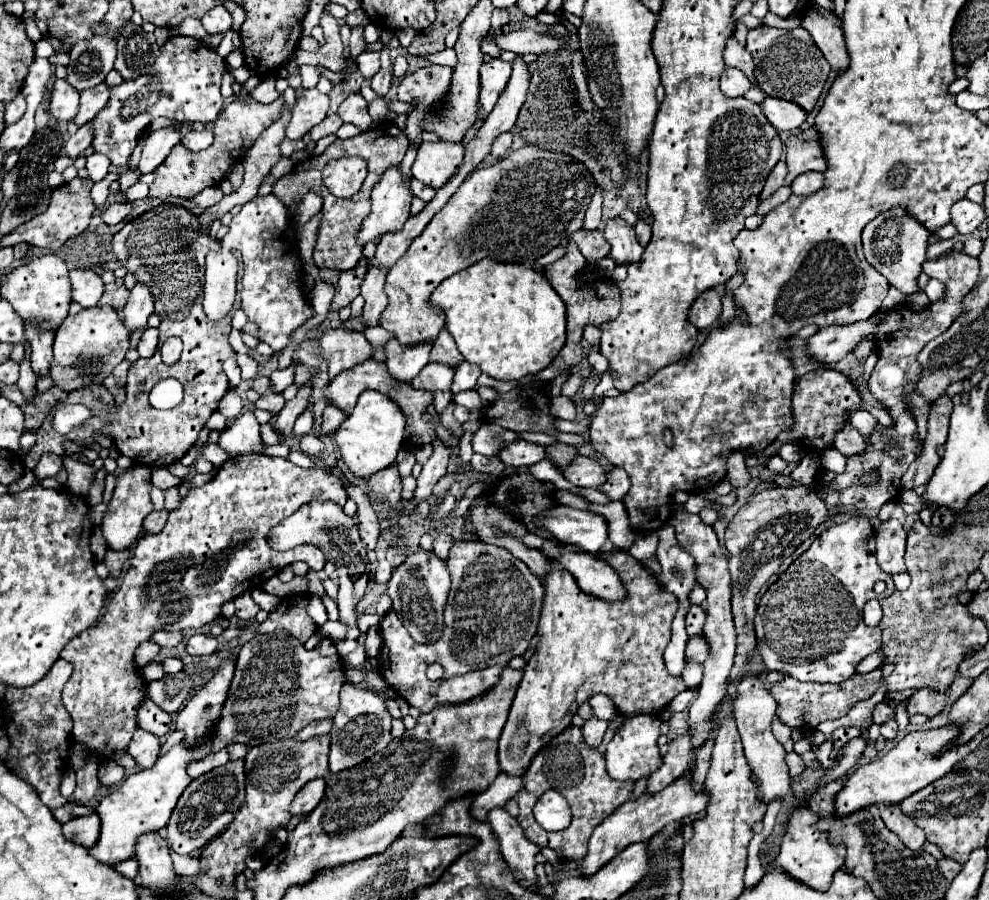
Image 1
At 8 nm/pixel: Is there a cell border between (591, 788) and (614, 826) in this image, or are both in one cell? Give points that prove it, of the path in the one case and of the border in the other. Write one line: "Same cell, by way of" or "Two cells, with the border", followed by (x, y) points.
Two cells, with the border (590, 840), (594, 830), (599, 825), (602, 825), (602, 822), (605, 822), (605, 819), (610, 817), (610, 814), (613, 814), (622, 804), (629, 800)

